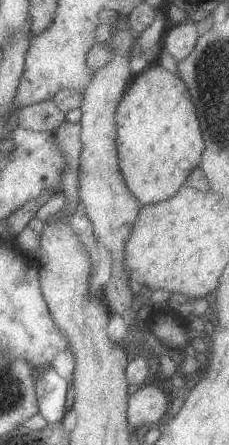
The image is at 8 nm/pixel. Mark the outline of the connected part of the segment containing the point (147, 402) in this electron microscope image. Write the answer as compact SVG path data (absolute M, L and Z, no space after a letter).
M150 381L131 395L129 420L138 428L158 426L168 419L169 408L168 394Z

